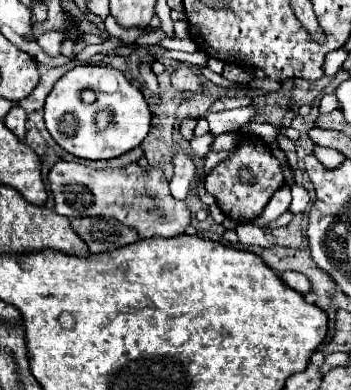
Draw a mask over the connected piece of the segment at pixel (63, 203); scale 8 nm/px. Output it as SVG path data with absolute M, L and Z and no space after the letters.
M57 161L49 171L49 183L55 197L55 211L73 217L113 217L127 227L133 227L139 239L177 237L191 233L191 211L185 201L177 201L169 193L169 181L157 167L141 169L131 163L119 169L93 169L83 163Z

